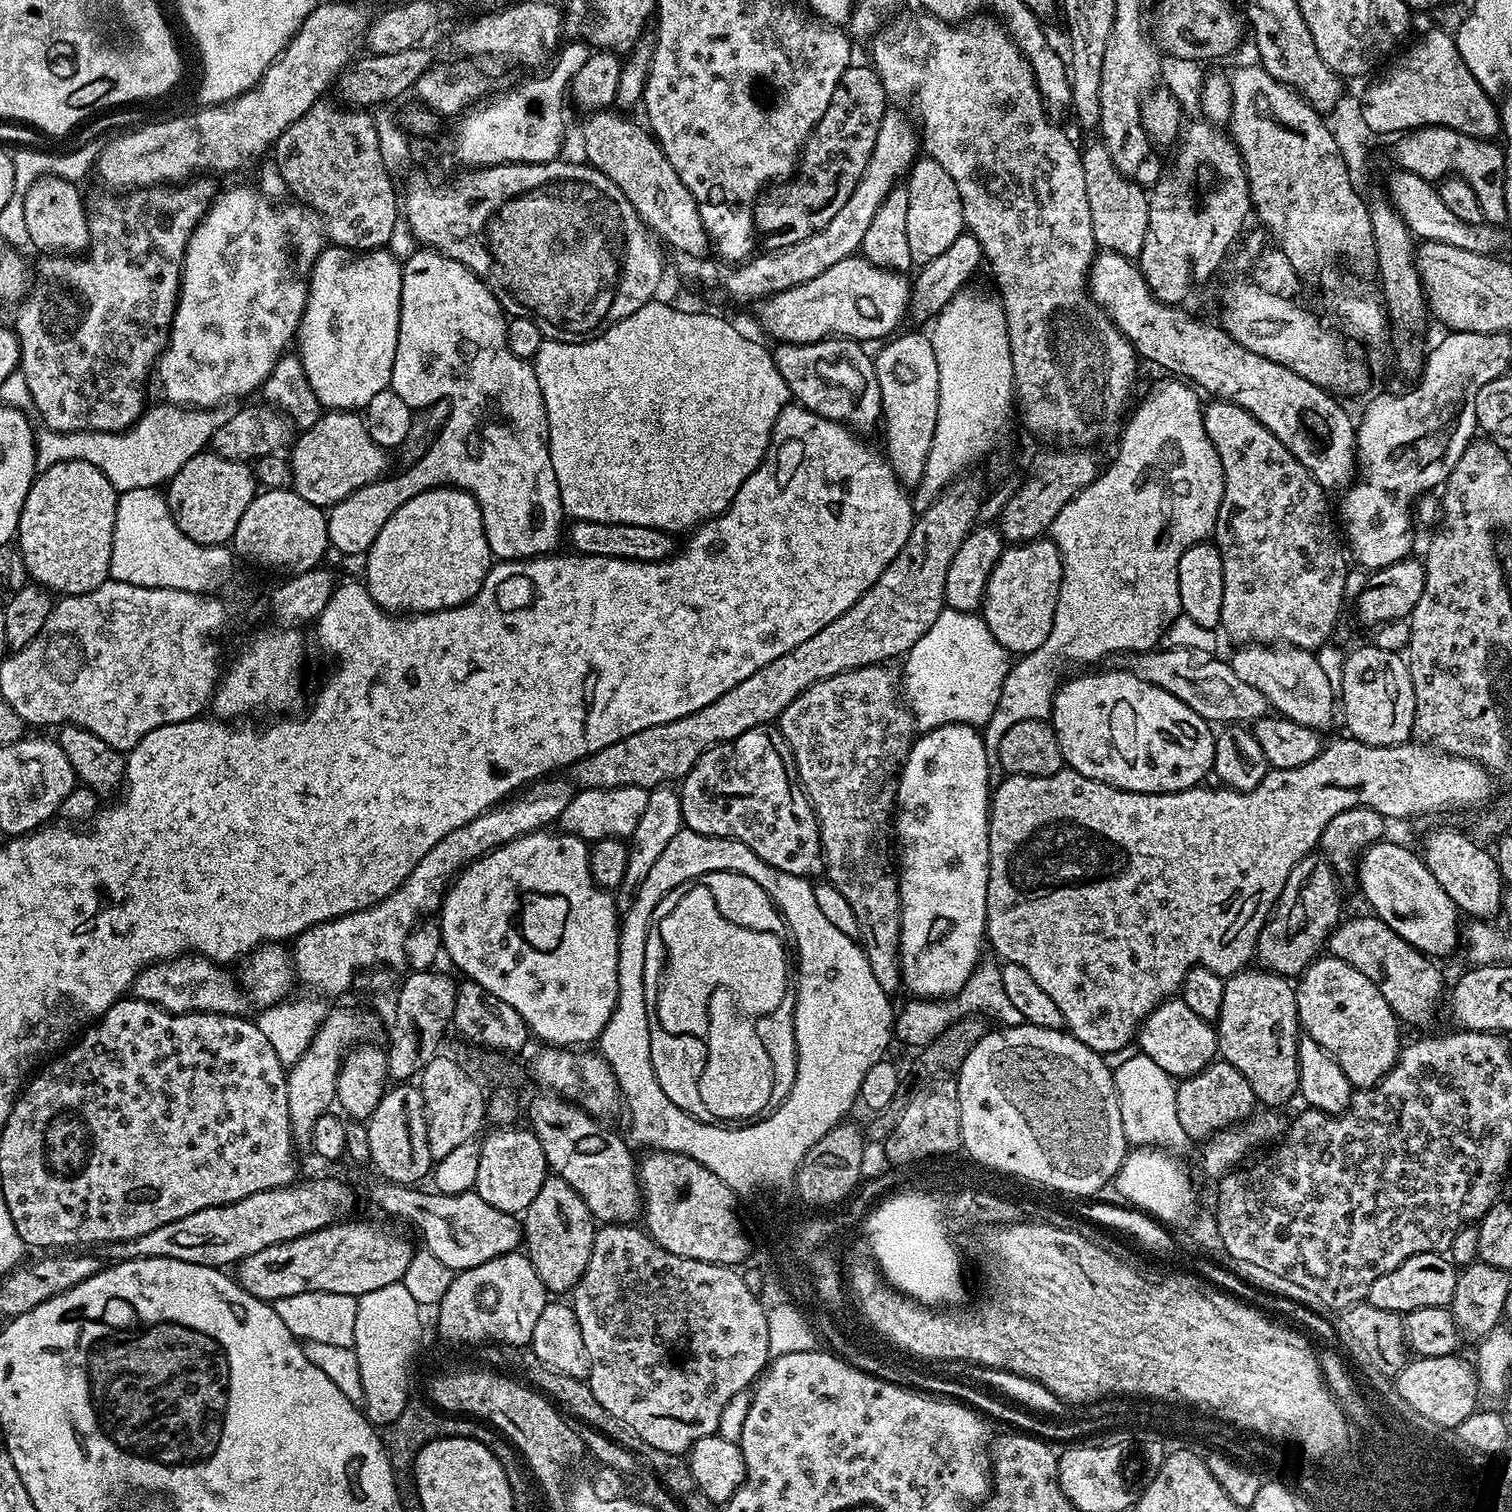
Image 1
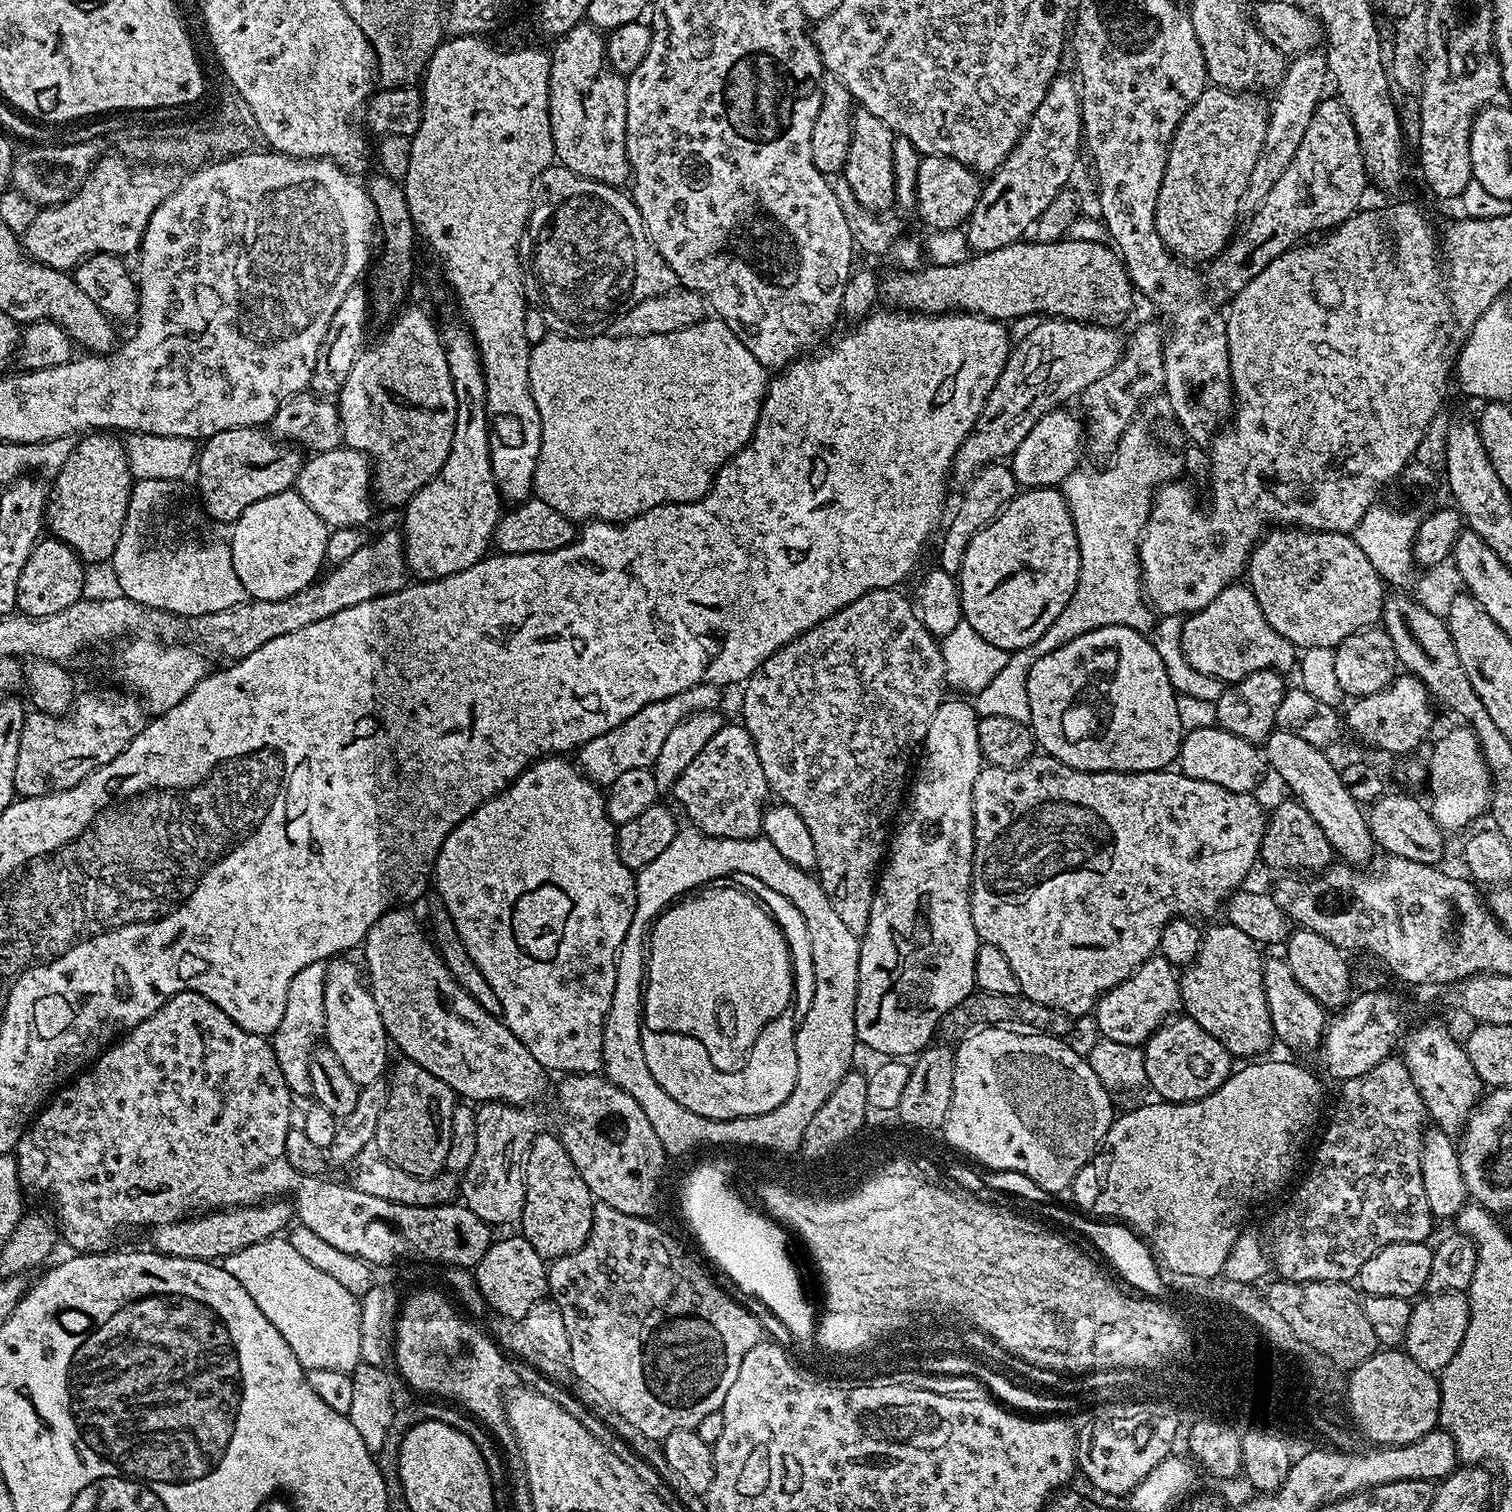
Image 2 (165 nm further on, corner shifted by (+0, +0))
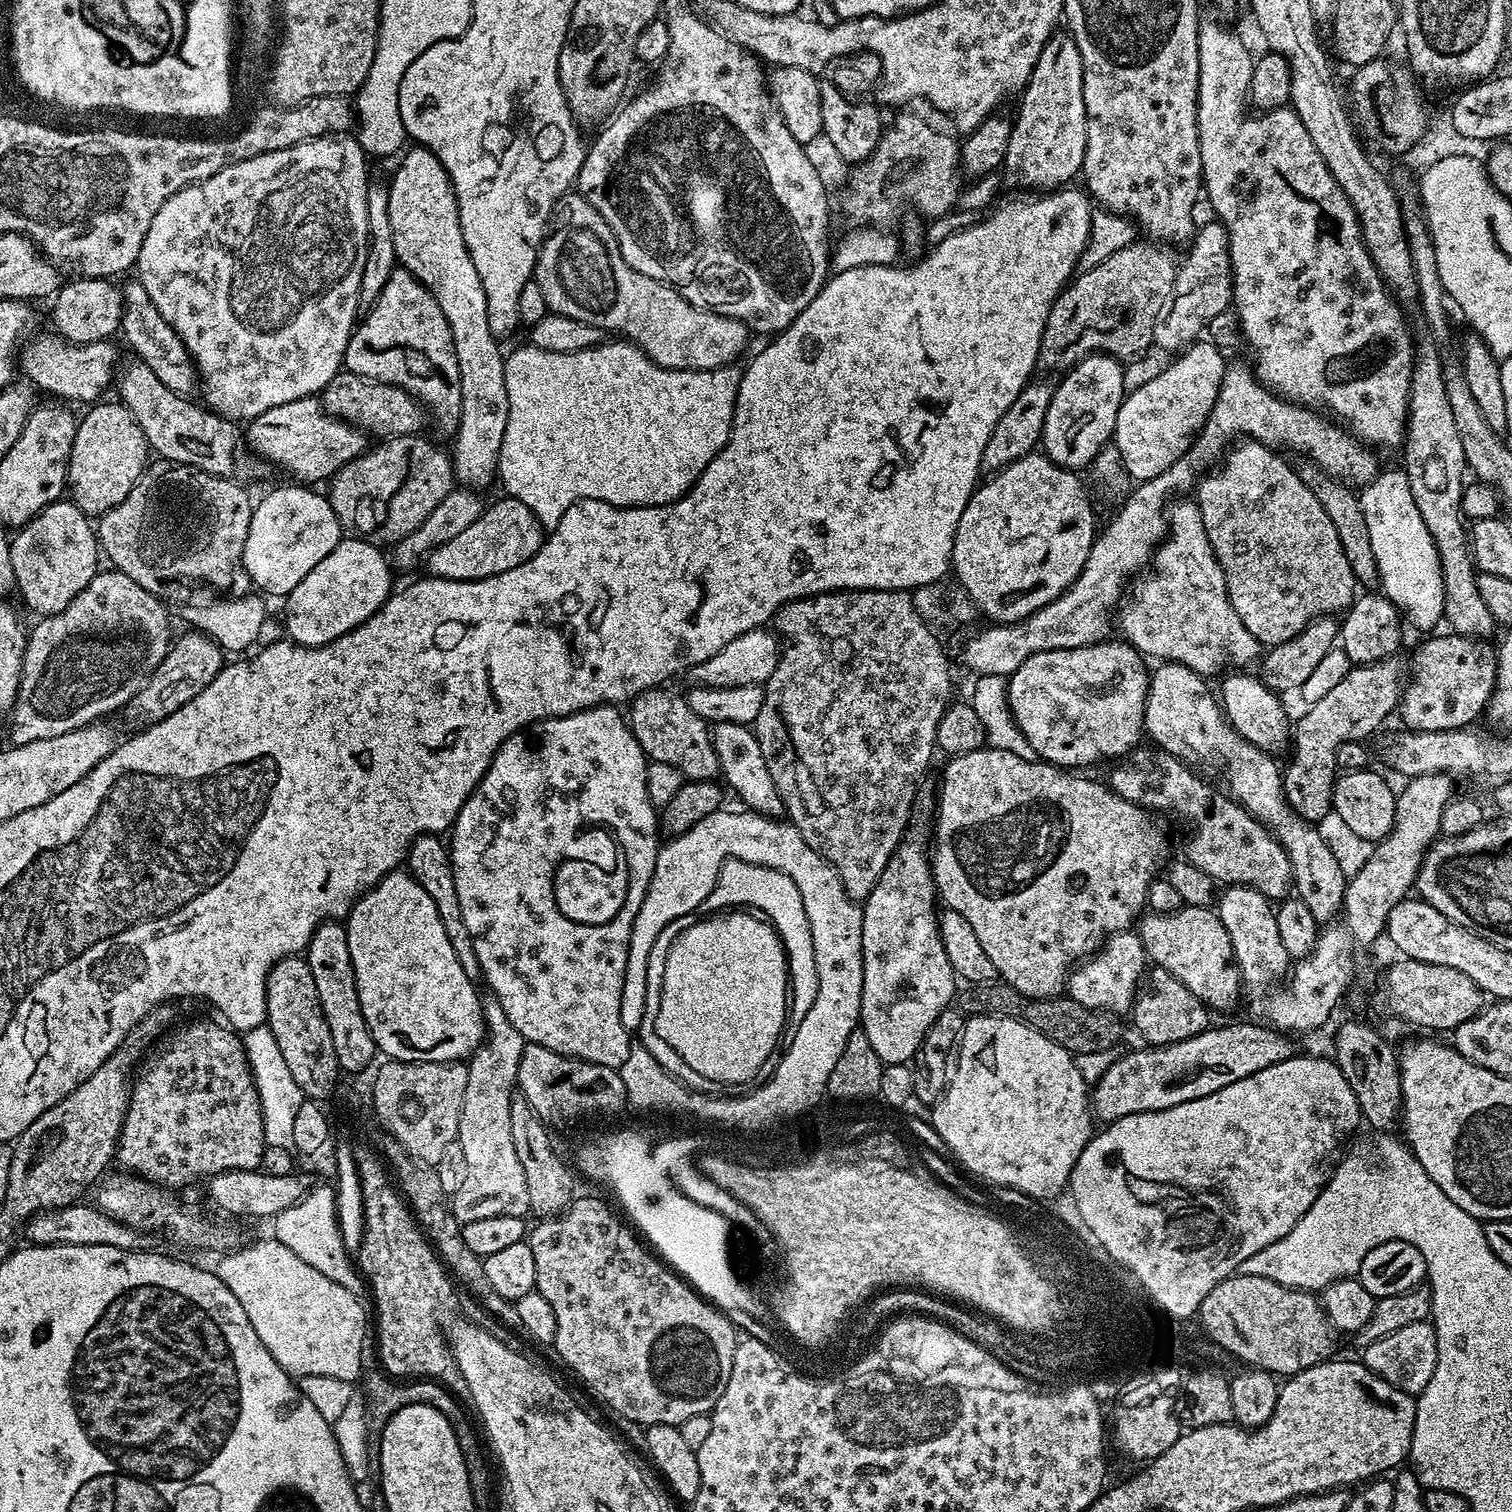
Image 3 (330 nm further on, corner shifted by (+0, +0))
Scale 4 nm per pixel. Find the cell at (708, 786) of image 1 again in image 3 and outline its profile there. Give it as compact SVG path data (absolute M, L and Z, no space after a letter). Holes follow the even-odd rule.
M667 687L648 688L635 696L626 708L626 719L649 761L666 762L680 771L685 781L716 780L720 776L718 754L712 745L707 720L690 710L683 695L667 692Z

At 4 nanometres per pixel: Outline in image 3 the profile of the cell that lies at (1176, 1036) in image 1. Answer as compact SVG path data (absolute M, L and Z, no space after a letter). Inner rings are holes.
M1135 931L1116 932L1104 941L1102 947L1093 952L1079 966L1068 973L1066 995L1090 1010L1109 1014L1127 1013L1136 999L1136 989L1146 971L1146 957L1139 935Z

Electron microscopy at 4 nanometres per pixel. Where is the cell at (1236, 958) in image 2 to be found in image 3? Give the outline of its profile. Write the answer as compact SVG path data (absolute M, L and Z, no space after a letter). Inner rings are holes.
M1190 905L1177 912L1152 912L1139 921L1138 935L1145 957L1155 967L1174 974L1209 1009L1232 1008L1239 1002L1240 967L1236 965L1234 946L1230 934L1226 934L1226 926L1222 926L1219 911Z

